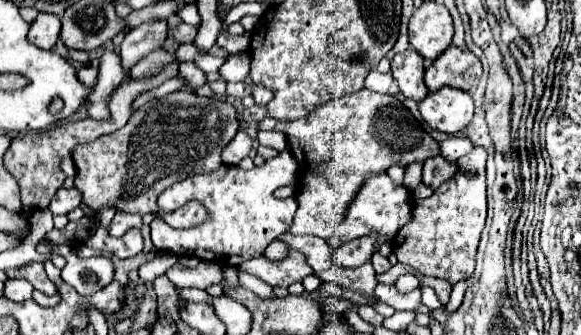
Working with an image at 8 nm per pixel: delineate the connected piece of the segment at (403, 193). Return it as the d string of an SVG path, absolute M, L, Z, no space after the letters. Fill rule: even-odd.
M385 172L381 176L371 176L365 182L365 188L361 188L361 192L357 194L357 200L353 200L353 204L349 206L349 212L345 214L345 220L337 230L341 242L351 242L369 232L395 236L411 220L413 200L409 200L409 196L409 190L405 186L395 186Z

